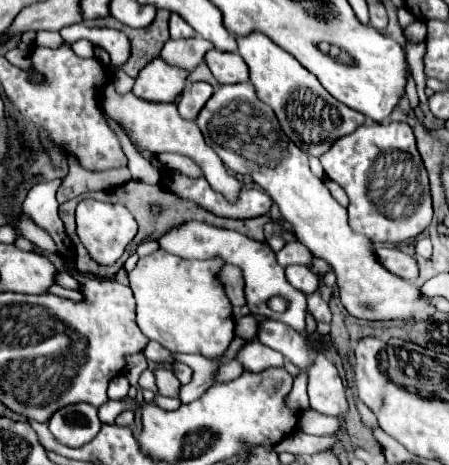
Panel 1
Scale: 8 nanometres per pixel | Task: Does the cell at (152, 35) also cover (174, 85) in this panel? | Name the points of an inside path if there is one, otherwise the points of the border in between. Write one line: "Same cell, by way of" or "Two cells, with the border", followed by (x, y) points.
Two cells, with the border (135, 79), (137, 79), (139, 72), (149, 62), (153, 61), (153, 58), (160, 57)

